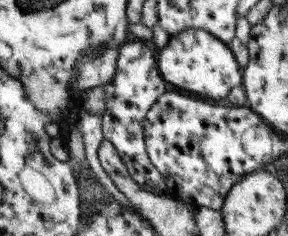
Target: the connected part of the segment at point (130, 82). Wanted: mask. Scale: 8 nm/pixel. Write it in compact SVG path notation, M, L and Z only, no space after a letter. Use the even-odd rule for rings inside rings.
M130 38L117 48L117 54L115 73L102 87L105 101L105 110L101 114L102 137L112 142L133 182L145 192L164 196L165 183L146 155L142 135L145 113L165 92L165 82L157 70L155 50L149 43Z

